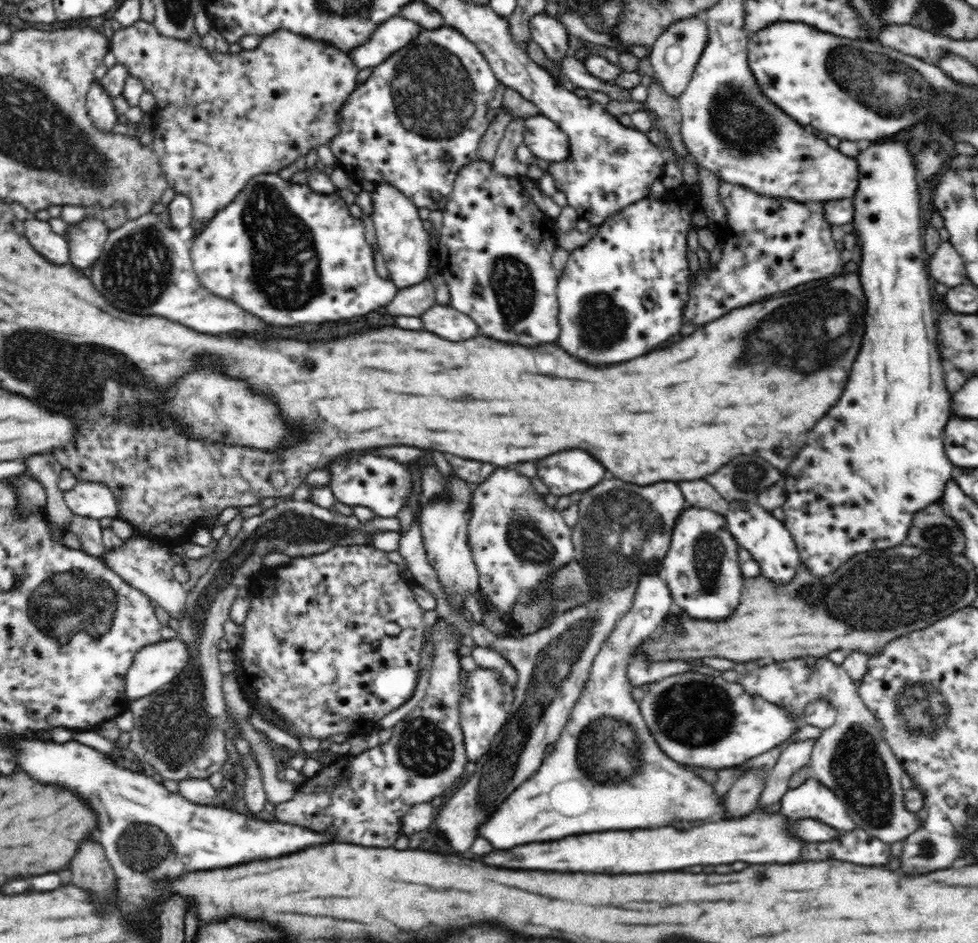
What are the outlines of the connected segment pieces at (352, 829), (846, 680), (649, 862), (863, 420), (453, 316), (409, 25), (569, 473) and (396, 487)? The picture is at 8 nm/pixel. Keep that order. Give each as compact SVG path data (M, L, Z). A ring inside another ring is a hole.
M444 618L436 619L431 632L432 664L429 670L429 685L424 698L393 726L392 735L386 743L366 749L359 755L344 754L334 764L326 766L318 776L310 778L290 802L274 806L274 814L278 822L304 826L314 832L322 832L328 826L334 826L336 828L336 832L332 834L334 842L390 848L400 834L402 816L404 816L404 814L392 814L392 812L398 812L402 806L430 802L458 782L458 777L465 771L464 766L469 761L459 724L459 704L463 696L465 676L460 669L460 657L456 653L461 646L458 634L461 634L461 631L455 628L454 624L450 624Z
M794 658L789 661L774 661L770 665L759 666L754 662L737 663L733 668L737 674L738 684L750 695L757 695L775 705L780 705L790 713L794 719L802 717L805 706L816 698L826 698L836 707L836 718L830 728L824 729L814 742L814 750L810 756L810 774L824 786L828 786L842 802L846 802L846 810L850 810L852 821L868 835L879 838L886 844L894 844L898 840L905 840L920 828L920 819L917 813L912 813L904 805L904 790L902 789L902 776L905 775L902 765L892 752L889 744L880 730L876 717L860 699L857 683L841 665L832 663L824 658Z
M750 814L746 818L720 820L702 824L684 832L672 826L650 830L608 830L594 834L580 834L562 838L558 842L532 842L502 850L490 858L488 864L514 870L552 870L552 872L592 872L592 874L638 874L638 872L664 872L682 870L686 866L718 866L732 862L772 864L796 862L800 858L802 842L786 834L788 820L776 814Z
M892 138L872 143L856 157L860 176L858 176L858 188L852 196L855 209L852 224L854 232L857 232L856 236L861 248L861 263L857 273L858 279L862 283L862 289L866 293L866 314L864 316L866 318L866 334L862 340L862 350L850 370L848 386L840 398L840 402L826 414L824 420L818 422L818 426L814 426L806 444L785 470L782 480L787 492L785 503L782 506L785 514L783 523L795 540L802 566L818 578L829 576L840 569L847 560L858 554L868 554L869 551L884 550L906 544L906 538L908 538L908 532L910 532L916 512L930 504L939 503L944 494L946 482L950 482L953 478L954 466L944 451L944 426L950 418L950 394L944 384L944 366L942 366L942 358L938 354L938 342L936 342L935 312L932 311L932 287L930 287L927 267L929 256L924 250L922 230L920 229L921 207L915 174L917 168L914 166L914 162L915 158L908 154L906 144L892 142Z
M434 304L421 316L426 332L436 336L460 342L474 338L478 334L476 322L467 314L458 312L454 307Z
M400 14L388 18L374 31L374 34L362 46L350 51L352 61L358 70L374 68L382 64L394 52L412 42L423 28L417 23L402 17Z
M580 448L562 450L538 460L537 472L536 477L558 497L587 491L608 475L602 463Z
M362 453L362 456L352 456L348 460L332 464L329 478L329 487L342 504L366 506L384 518L398 516L398 512L408 504L414 486L414 474L408 464L394 458L376 456L374 453Z

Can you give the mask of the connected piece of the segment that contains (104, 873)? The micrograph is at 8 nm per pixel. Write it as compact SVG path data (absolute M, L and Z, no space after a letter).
M86 838L74 854L74 860L70 862L72 884L90 890L100 900L106 900L116 886L116 876L110 876L114 870L104 854L104 848L96 842Z

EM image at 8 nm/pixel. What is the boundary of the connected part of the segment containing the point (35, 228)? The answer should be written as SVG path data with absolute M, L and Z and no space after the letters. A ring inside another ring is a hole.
M36 219L25 220L24 234L34 249L47 261L56 265L70 262L68 241L55 233L49 222Z

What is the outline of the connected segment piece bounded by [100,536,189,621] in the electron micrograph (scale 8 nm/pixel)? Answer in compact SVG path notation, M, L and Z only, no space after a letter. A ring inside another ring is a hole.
M132 536L113 549L106 549L100 561L120 576L128 585L146 594L152 602L162 606L170 616L178 621L186 616L186 603L189 592L176 581L172 568L174 560L172 552L158 542L152 542L147 537Z

